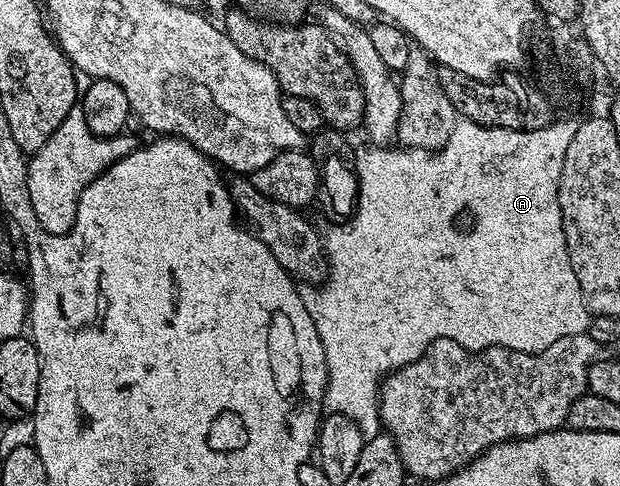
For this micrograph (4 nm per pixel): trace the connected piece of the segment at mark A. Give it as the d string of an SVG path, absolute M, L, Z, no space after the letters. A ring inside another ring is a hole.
M460 120L448 142L440 150L423 150L422 148L383 148L371 144L365 150L357 149L356 178L360 181L360 194L356 197L356 210L351 218L332 226L323 235L324 252L328 259L328 276L317 288L312 284L300 286L300 295L306 304L306 312L310 312L310 320L314 320L314 328L318 328L318 336L322 340L322 352L326 352L326 368L328 383L324 393L324 408L328 414L342 414L350 419L365 439L382 433L380 420L380 383L395 370L418 360L422 352L434 340L449 338L467 350L489 350L491 346L505 346L514 352L530 352L541 354L554 340L562 340L566 336L583 334L588 329L590 315L584 303L582 288L578 288L578 276L574 276L574 268L570 264L568 245L562 224L562 212L558 204L558 184L562 176L562 160L566 160L566 148L570 148L570 140L574 140L572 126L558 126L552 123L546 128L537 130L507 130L497 126L483 126L477 122ZM466 212L470 216L470 228L458 230L458 216Z

